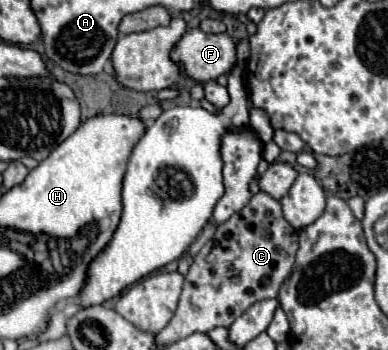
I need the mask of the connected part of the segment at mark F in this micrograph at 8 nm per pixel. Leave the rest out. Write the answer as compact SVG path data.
M201 28L187 30L175 46L171 58L183 66L183 74L209 82L221 74L229 74L235 66L235 40L223 34L205 34Z

